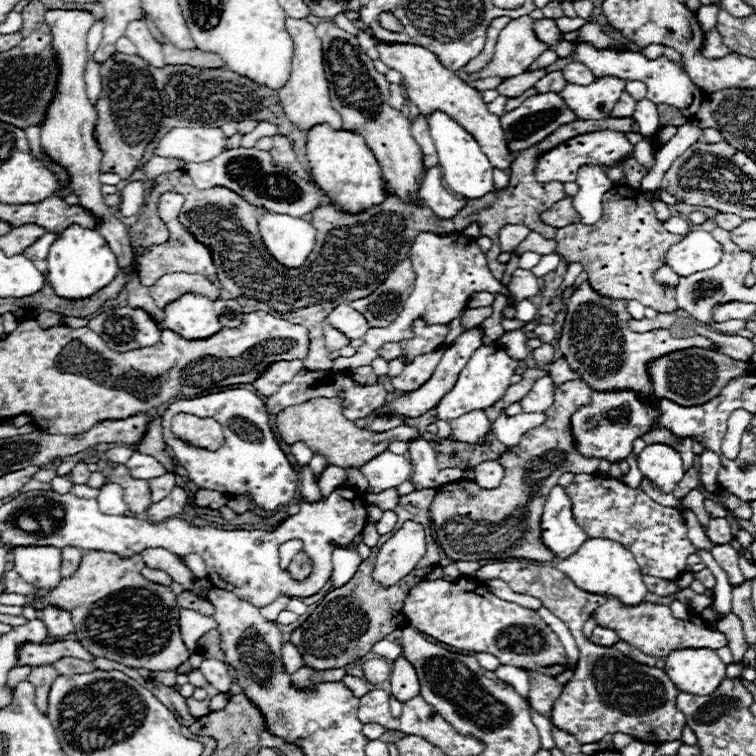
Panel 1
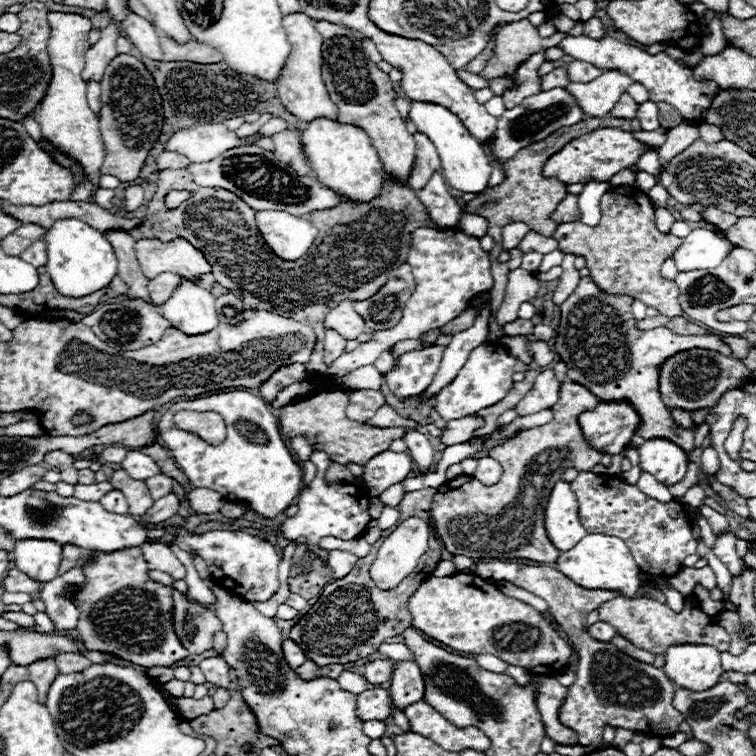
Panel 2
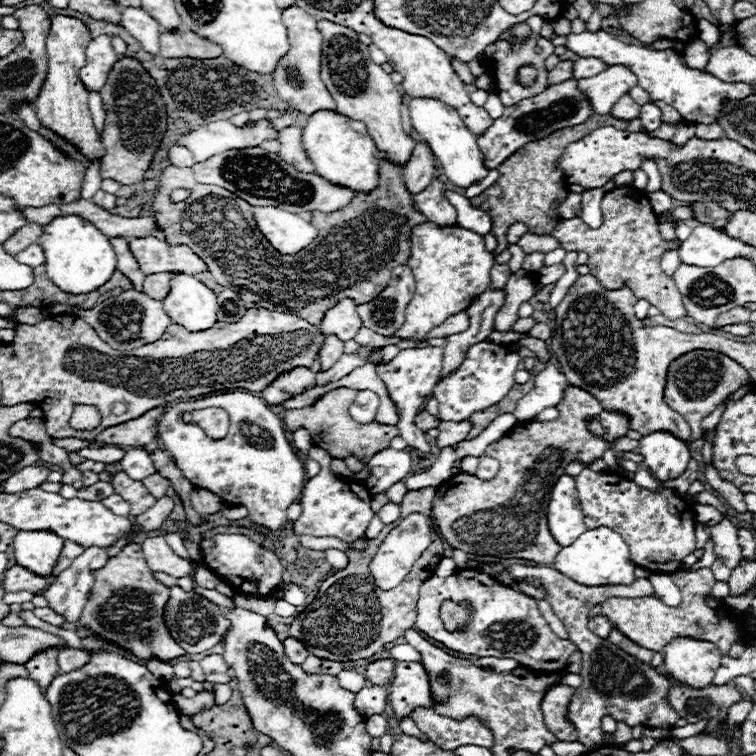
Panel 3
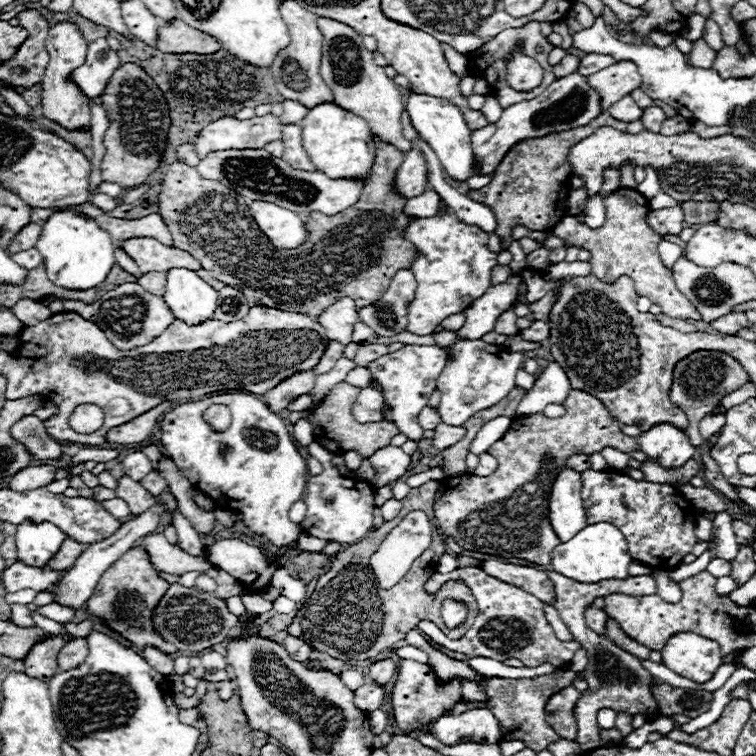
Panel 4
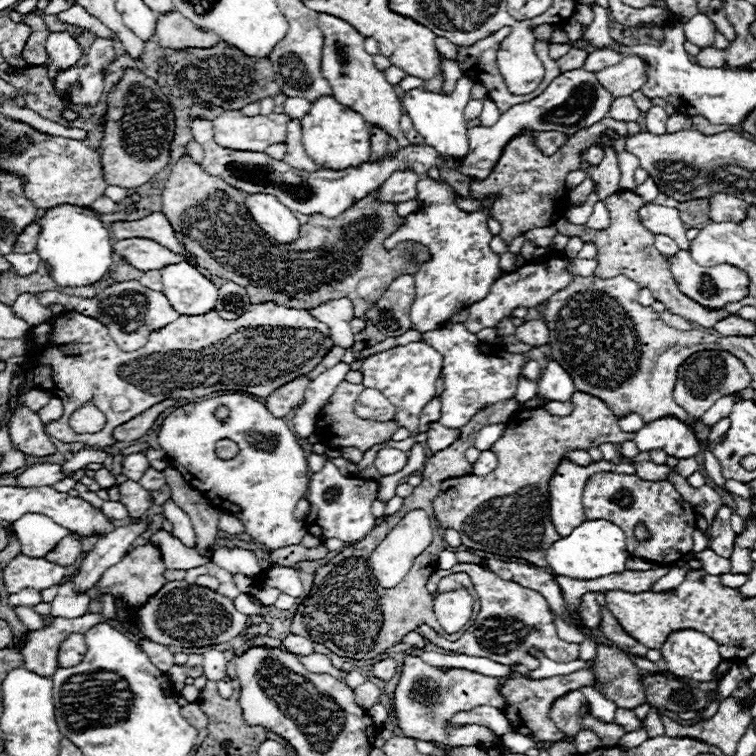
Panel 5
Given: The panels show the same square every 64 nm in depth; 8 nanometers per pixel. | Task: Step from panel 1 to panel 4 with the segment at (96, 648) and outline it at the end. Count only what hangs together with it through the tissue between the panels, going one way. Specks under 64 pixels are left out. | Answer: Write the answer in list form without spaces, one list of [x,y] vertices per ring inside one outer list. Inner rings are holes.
[[[134,546],[120,560],[116,560],[98,580],[96,590],[92,592],[90,600],[86,602],[86,612],[94,622],[106,624],[114,634],[128,640],[138,650],[144,650],[146,646],[154,646],[164,654],[178,652],[176,646],[166,642],[152,626],[152,614],[162,596],[166,594],[168,584],[162,584],[162,578],[152,568],[148,554],[142,546]]]

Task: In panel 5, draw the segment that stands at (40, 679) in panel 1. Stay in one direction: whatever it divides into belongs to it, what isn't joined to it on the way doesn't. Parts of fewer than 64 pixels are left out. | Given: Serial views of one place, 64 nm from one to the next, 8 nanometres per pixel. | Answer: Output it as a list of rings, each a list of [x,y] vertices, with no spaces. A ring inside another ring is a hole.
[[[104,596],[102,600],[102,612],[100,614],[84,614],[80,618],[54,618],[52,626],[34,630],[28,634],[28,642],[22,650],[24,656],[24,666],[32,672],[38,672],[40,676],[52,676],[58,668],[56,656],[60,650],[60,644],[70,636],[70,634],[86,634],[96,622],[100,620],[112,620],[114,618],[114,600],[112,596]]]

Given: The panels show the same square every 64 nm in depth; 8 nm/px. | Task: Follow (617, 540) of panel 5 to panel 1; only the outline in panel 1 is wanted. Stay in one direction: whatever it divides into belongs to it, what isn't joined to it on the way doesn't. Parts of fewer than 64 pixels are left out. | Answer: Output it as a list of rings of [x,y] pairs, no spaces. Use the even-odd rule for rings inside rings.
[[[588,538],[588,542],[584,542],[584,546],[580,546],[580,550],[576,554],[572,554],[572,558],[560,560],[556,564],[556,568],[560,568],[564,574],[568,574],[568,578],[580,590],[590,592],[590,594],[614,596],[624,606],[636,606],[648,594],[646,584],[640,574],[640,566],[636,564],[634,556],[622,544],[616,544],[614,540]]]

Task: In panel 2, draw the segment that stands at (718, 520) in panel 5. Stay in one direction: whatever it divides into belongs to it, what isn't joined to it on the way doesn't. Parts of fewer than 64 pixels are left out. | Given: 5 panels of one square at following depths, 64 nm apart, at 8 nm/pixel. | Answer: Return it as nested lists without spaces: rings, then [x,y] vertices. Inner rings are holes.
[[[732,532],[724,534],[722,538],[716,538],[712,552],[716,554],[716,558],[720,562],[724,562],[724,566],[730,570],[732,576],[738,576],[742,572],[742,560],[736,554],[736,536]]]

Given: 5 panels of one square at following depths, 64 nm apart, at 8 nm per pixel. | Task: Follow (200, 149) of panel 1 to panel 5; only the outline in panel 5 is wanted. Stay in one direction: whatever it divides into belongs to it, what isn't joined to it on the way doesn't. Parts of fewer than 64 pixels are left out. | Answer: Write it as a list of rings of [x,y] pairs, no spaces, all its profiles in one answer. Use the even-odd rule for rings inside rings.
[[[230,110],[214,122],[214,142],[230,150],[264,152],[270,144],[286,140],[286,116],[268,114],[246,118],[240,110]]]

